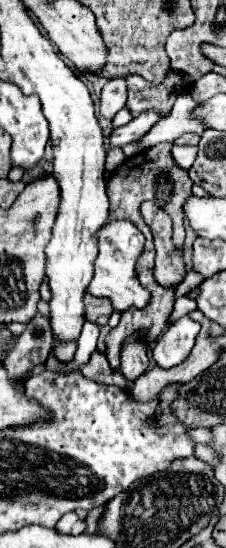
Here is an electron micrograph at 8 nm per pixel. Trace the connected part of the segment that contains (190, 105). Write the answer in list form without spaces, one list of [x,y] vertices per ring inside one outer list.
[[[180,94],[172,112],[168,116],[164,116],[162,120],[158,120],[158,124],[154,124],[154,128],[146,136],[142,136],[142,140],[138,140],[138,146],[150,148],[160,142],[174,142],[178,136],[182,136],[186,132],[202,134],[204,132],[202,124],[198,124],[198,120],[194,120],[194,116],[190,116],[190,112],[194,108],[198,108],[198,102],[192,100],[190,94]]]

